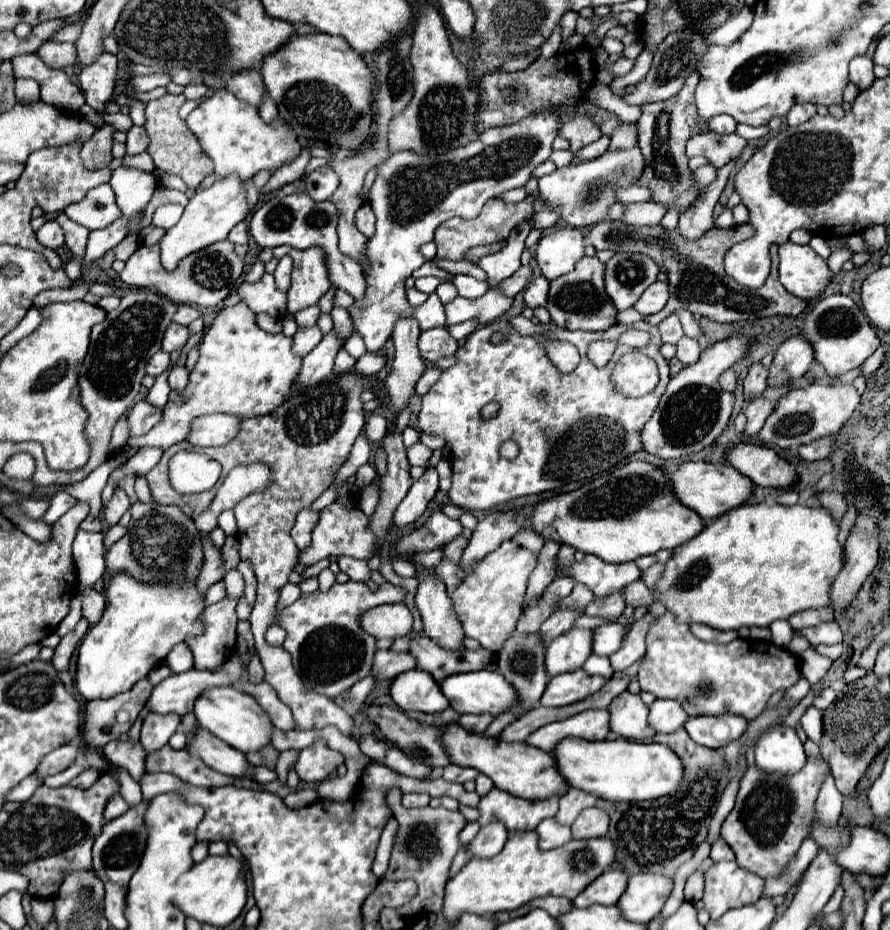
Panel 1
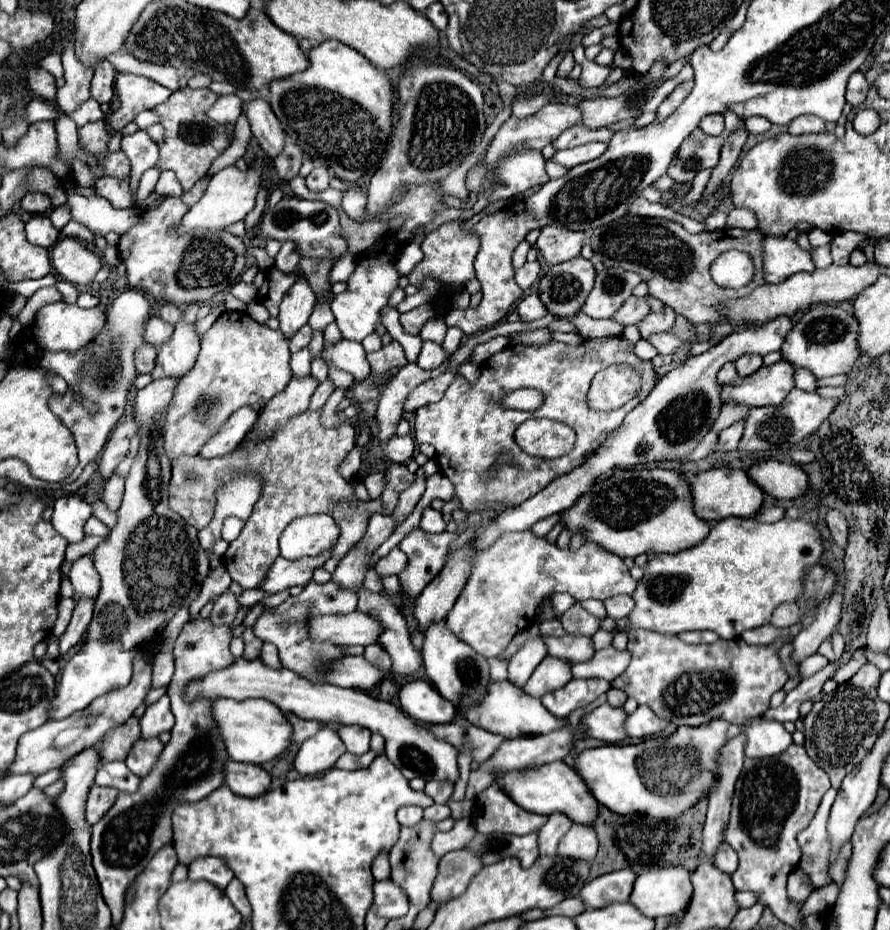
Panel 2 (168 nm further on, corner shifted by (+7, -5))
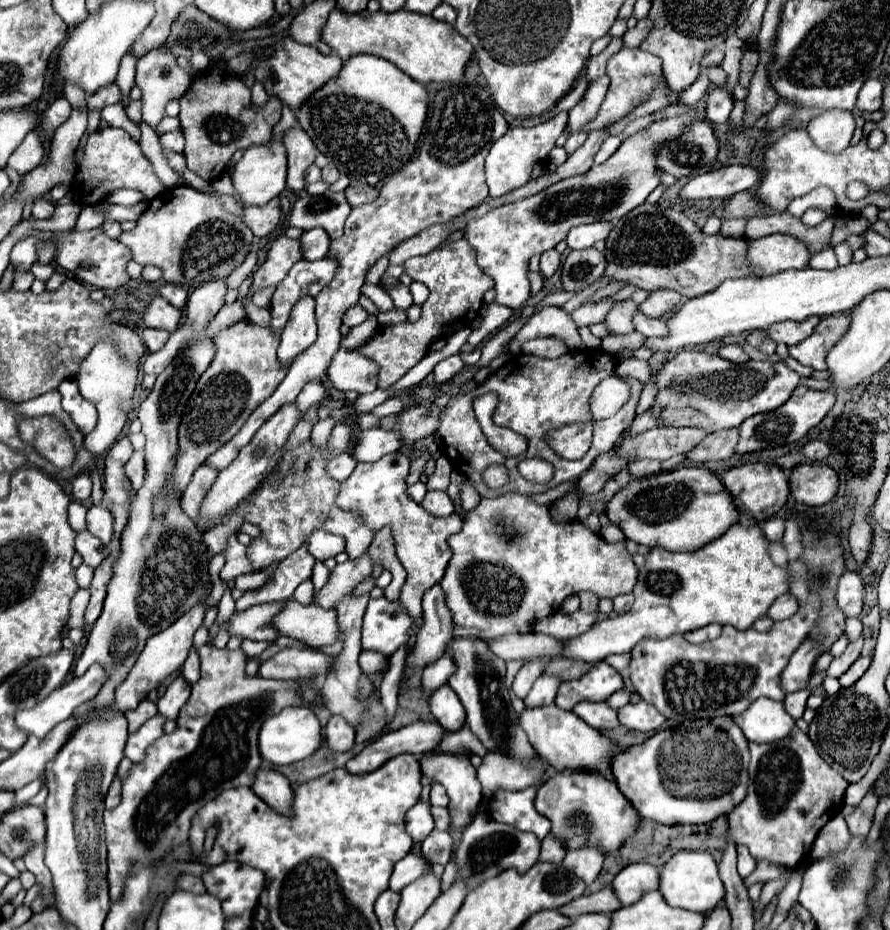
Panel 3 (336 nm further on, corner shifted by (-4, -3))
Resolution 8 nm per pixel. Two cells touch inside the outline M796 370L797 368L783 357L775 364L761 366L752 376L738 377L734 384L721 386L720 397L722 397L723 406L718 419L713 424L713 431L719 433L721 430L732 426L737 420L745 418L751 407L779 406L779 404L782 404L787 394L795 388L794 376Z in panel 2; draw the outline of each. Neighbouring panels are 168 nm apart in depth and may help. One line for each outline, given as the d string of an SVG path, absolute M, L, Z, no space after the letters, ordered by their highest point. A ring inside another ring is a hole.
M783 357L782 360L775 364L761 366L752 376L738 377L734 384L721 386L720 397L722 397L723 402L730 399L732 403L746 404L750 407L779 406L787 394L795 388L794 376L796 370L797 368Z
M730 399L727 402L723 402L722 410L713 424L713 431L721 432L725 428L729 428L732 424L736 423L737 420L745 418L750 412L751 407L746 404L732 403Z

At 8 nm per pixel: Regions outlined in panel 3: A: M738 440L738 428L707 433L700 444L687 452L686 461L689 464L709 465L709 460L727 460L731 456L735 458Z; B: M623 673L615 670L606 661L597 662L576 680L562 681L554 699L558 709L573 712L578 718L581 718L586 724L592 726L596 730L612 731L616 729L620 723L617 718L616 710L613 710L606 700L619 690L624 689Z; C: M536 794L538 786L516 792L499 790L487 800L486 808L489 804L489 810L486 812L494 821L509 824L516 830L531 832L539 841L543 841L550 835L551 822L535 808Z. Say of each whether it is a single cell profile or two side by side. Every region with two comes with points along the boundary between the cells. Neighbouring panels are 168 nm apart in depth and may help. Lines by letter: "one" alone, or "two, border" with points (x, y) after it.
A: one
B: two, border (605, 702), (582, 700), (570, 711)
C: one

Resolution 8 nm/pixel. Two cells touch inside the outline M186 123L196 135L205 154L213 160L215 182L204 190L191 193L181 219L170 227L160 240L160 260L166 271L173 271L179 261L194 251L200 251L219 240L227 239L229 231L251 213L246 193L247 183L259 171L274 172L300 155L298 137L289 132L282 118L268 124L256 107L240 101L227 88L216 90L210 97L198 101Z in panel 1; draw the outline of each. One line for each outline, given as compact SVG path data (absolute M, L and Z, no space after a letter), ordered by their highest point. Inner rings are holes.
M227 88L216 90L210 97L199 100L197 105L189 113L186 123L205 154L213 160L214 177L236 174L242 181L249 183L259 171L274 172L286 163L293 162L302 151L298 137L289 132L282 118L279 117L273 124L265 123L256 107L240 101Z
M236 174L215 177L211 187L191 193L181 219L170 227L160 240L160 260L166 271L173 271L179 261L219 240L227 239L229 231L251 213L246 193L247 183Z

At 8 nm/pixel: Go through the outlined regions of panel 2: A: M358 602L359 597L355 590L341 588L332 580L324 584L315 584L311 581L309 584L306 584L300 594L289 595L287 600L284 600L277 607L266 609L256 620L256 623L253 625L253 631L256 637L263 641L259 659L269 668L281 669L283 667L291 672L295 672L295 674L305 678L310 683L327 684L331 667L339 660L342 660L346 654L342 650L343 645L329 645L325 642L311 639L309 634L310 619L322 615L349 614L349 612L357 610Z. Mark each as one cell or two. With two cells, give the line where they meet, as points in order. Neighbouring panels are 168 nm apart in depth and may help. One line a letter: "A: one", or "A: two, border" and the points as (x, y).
A: two, border (263, 642), (269, 641), (277, 649), (280, 663), (283, 666)

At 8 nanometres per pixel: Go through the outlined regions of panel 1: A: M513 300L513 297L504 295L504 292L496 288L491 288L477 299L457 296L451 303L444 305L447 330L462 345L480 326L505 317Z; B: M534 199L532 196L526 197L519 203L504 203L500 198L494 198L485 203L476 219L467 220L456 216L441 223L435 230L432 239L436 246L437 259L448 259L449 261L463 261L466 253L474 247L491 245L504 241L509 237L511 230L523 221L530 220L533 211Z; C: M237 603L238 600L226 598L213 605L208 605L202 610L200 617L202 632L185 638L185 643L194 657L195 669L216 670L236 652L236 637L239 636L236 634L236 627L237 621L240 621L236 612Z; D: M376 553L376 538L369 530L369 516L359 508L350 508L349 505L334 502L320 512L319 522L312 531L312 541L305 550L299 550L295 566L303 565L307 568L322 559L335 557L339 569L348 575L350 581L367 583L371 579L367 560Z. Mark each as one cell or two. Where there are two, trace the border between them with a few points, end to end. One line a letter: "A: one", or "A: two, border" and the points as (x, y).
A: two, border (480, 325), (473, 320), (464, 320), (448, 326)
B: one
C: one
D: two, border (337, 558), (346, 555), (366, 560)

